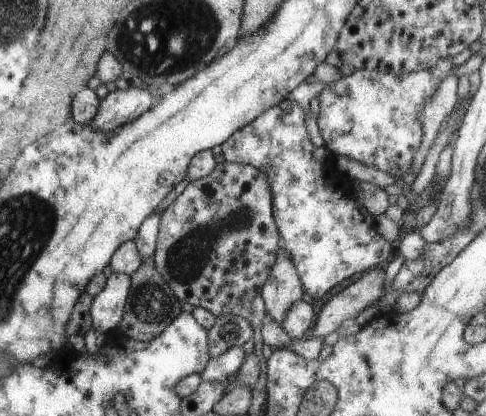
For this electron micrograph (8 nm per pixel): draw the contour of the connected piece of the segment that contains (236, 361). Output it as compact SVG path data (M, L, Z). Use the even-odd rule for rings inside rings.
M232 347L215 358L209 358L206 366L199 372L200 382L223 382L235 375L237 368L243 364L246 355L241 347Z

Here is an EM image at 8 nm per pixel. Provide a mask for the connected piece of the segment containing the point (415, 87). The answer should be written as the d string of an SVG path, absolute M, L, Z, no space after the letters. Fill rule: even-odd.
M367 69L325 84L317 96L317 126L330 158L347 156L386 174L392 168L409 172L423 136L419 112L439 84L441 80L427 70L388 74Z

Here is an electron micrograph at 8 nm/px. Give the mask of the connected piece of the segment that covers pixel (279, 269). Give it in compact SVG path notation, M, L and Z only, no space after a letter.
M281 245L277 248L275 262L269 270L267 281L263 282L261 297L264 303L264 311L281 325L285 310L303 296L303 288L299 274L291 262L291 258L285 254Z

